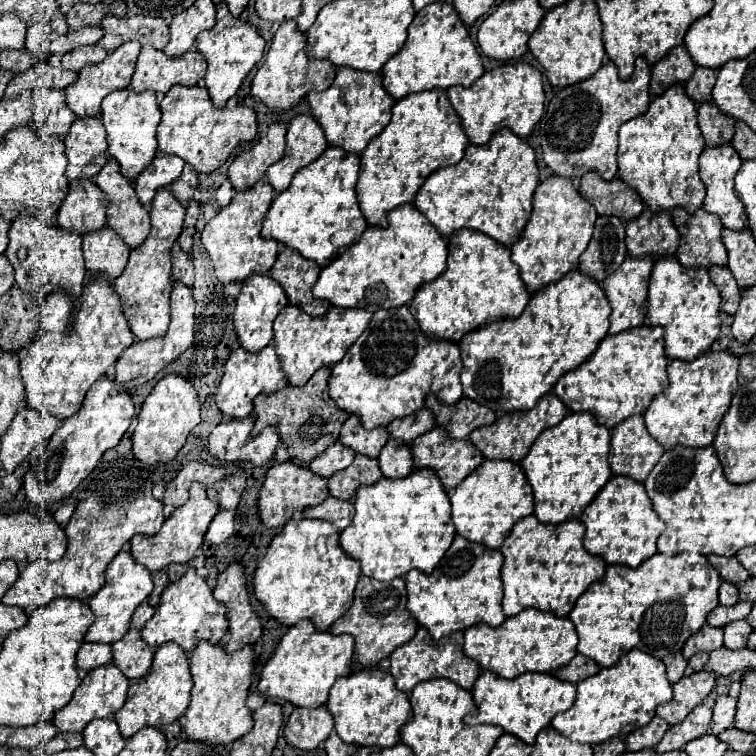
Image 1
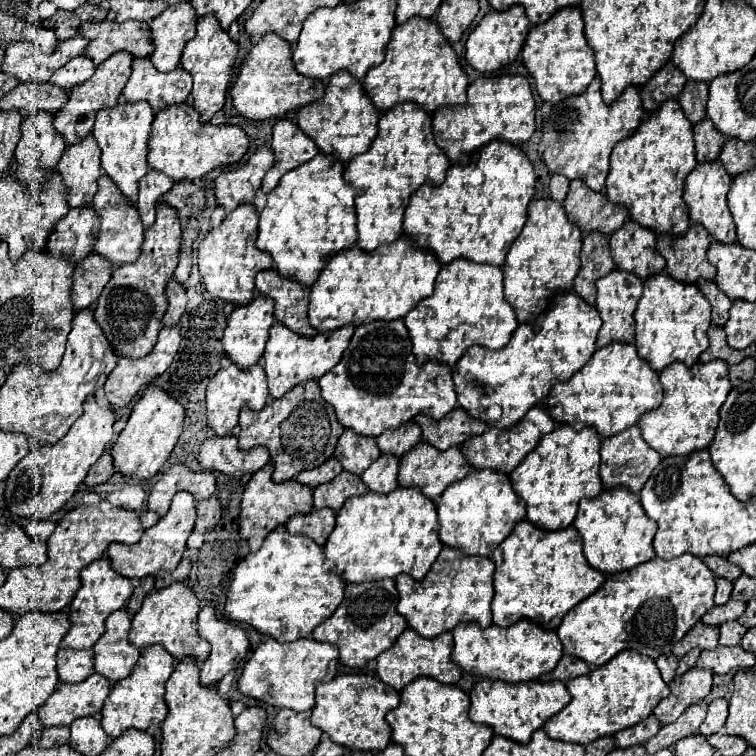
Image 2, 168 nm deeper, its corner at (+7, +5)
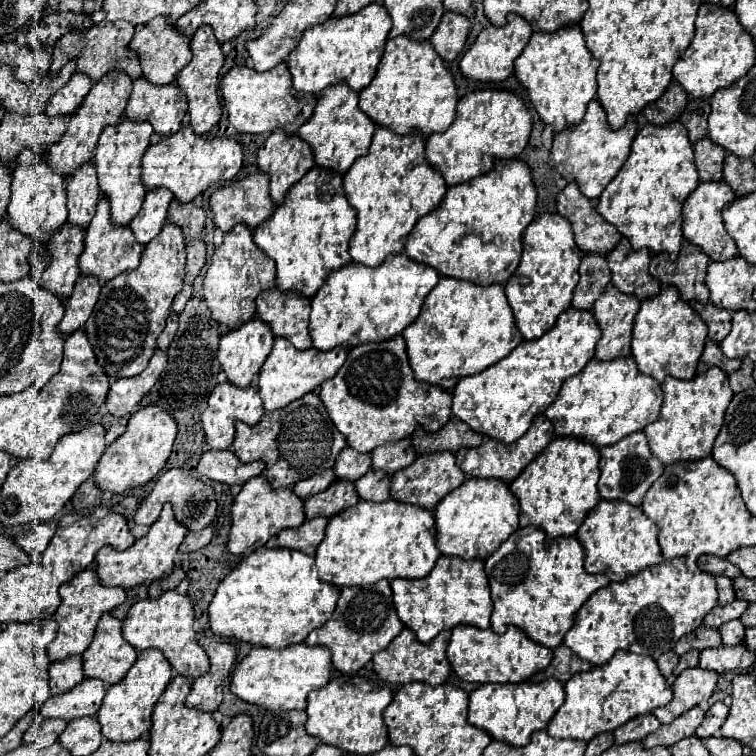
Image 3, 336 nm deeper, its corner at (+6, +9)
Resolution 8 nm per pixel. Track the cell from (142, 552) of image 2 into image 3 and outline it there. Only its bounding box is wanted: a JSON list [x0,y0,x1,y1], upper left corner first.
[96,503,188,589]

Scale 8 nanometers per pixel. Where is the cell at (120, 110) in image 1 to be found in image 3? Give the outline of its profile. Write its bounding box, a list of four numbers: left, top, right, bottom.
[96,117,154,225]

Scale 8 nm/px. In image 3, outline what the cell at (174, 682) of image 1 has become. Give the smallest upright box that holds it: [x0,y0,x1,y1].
[96,649,172,741]

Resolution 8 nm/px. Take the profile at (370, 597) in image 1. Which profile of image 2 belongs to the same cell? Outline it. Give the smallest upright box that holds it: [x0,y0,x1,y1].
[311,579,407,667]

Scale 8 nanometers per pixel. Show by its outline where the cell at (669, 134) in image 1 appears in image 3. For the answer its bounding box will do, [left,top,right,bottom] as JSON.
[598,121,696,257]

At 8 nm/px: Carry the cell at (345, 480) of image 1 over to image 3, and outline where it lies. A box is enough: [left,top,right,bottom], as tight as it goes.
[304,481,360,519]

